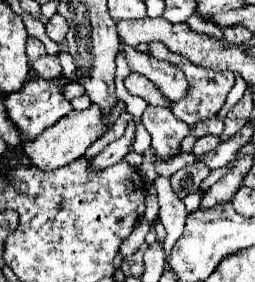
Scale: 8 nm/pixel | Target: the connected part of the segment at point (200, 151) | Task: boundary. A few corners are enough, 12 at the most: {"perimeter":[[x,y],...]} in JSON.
{"perimeter":[[212,134],[198,138],[194,144],[194,156],[204,156],[220,142]]}

